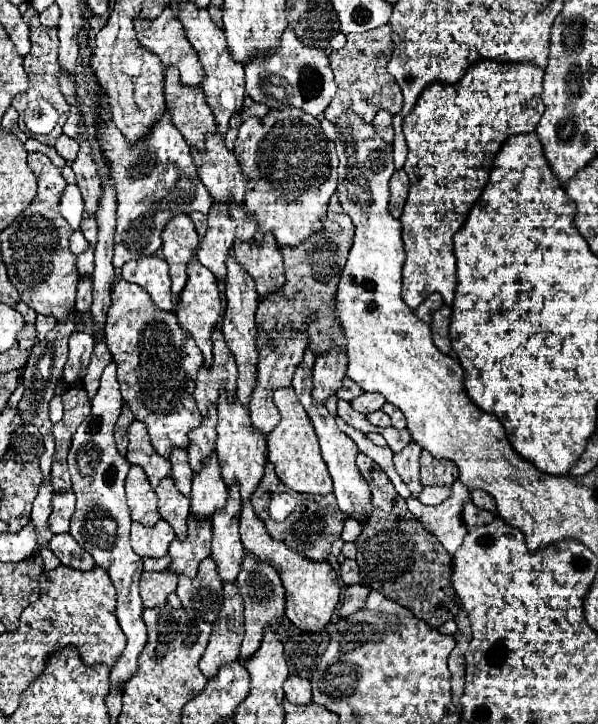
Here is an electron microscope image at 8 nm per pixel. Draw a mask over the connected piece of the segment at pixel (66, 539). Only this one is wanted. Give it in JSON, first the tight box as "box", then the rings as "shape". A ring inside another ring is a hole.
{"box":[49,533,95,571],"shape":[[[69,533],[53,535],[53,539],[49,543],[49,549],[67,567],[73,567],[73,569],[79,569],[79,571],[91,571],[95,567],[93,557],[89,557],[89,553]]]}

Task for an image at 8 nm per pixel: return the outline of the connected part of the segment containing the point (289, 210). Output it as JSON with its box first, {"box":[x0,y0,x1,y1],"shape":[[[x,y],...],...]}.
{"box":[235,107,339,249],"shape":[[[295,107],[271,109],[263,119],[251,117],[239,127],[239,135],[235,139],[235,157],[243,169],[243,175],[249,179],[247,195],[245,195],[245,211],[259,225],[255,235],[257,243],[263,241],[263,235],[273,233],[279,249],[295,247],[307,241],[313,233],[321,231],[327,213],[327,203],[337,187],[339,159],[337,159],[335,143],[331,143],[325,137],[321,123],[315,117]]]}

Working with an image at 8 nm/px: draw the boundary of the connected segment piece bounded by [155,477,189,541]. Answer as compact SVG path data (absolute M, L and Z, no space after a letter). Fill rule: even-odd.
M165 477L157 485L155 493L157 493L157 505L159 505L161 519L165 519L167 523L173 525L179 541L185 541L185 537L187 537L187 517L189 517L189 497L183 497L177 491L171 477Z

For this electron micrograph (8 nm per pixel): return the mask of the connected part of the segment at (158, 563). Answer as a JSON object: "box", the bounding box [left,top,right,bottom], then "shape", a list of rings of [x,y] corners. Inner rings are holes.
{"box":[143,555,169,571],"shape":[[[169,555],[161,559],[143,559],[143,569],[145,571],[165,571],[169,565]]]}

